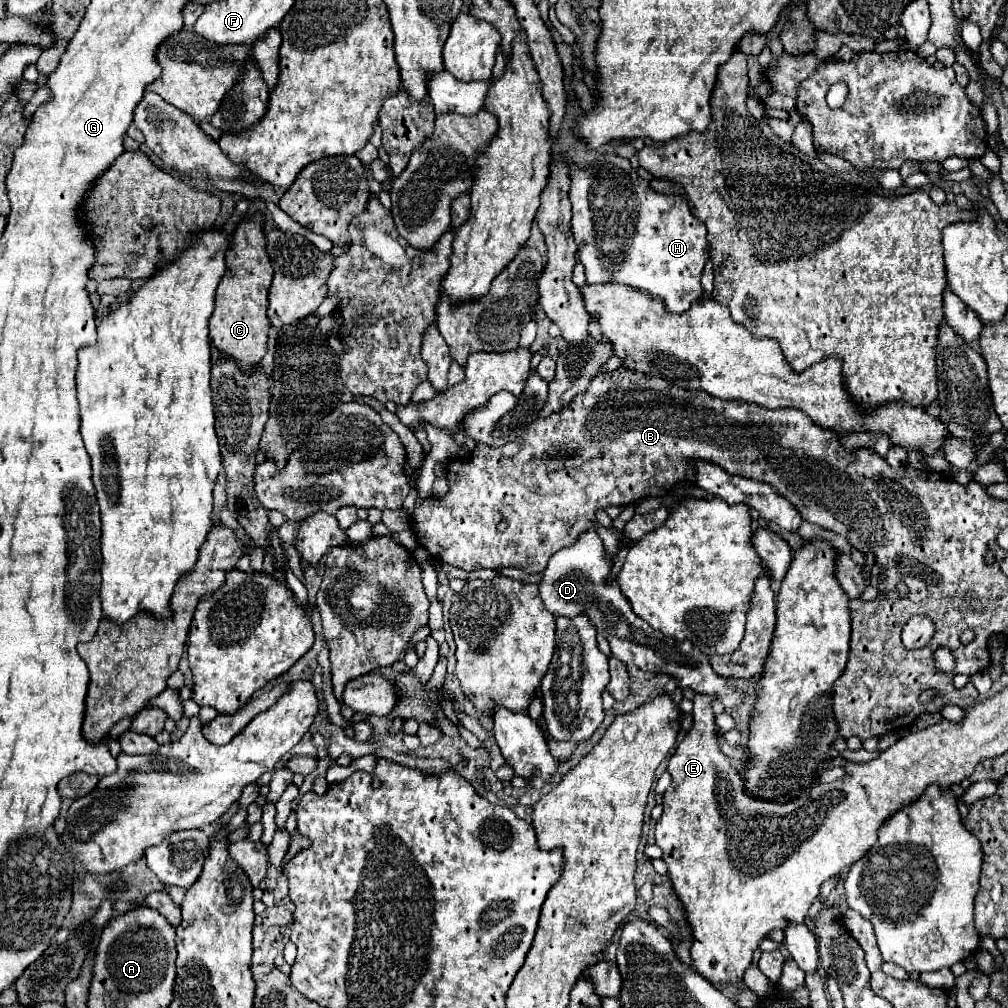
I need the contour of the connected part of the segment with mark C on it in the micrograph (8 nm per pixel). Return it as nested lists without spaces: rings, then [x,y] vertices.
[[[256,216],[256,220],[248,220],[242,222],[234,236],[232,236],[232,244],[230,250],[226,252],[226,274],[218,284],[216,290],[216,310],[210,318],[210,342],[212,346],[220,352],[220,358],[232,358],[232,362],[240,368],[240,372],[254,372],[256,364],[264,358],[266,354],[266,338],[268,338],[268,330],[270,330],[270,320],[266,316],[266,308],[268,308],[268,286],[272,282],[272,266],[266,254],[266,240],[264,240],[264,228],[258,222],[260,216]]]

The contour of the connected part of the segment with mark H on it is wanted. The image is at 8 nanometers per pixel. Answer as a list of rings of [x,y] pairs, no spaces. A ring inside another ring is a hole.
[[[602,154],[596,168],[580,170],[570,166],[570,202],[572,202],[572,232],[578,244],[578,260],[586,270],[588,284],[608,284],[622,280],[640,292],[658,296],[666,312],[682,314],[698,300],[704,290],[700,284],[704,264],[710,258],[706,226],[692,216],[688,204],[678,194],[658,194],[650,182],[640,178],[630,160],[620,156]]]

